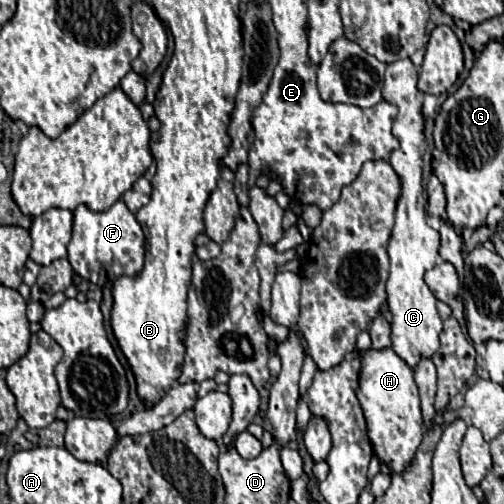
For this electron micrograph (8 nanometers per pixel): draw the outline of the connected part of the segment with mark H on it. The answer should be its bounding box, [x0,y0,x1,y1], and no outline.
[357,348,423,472]

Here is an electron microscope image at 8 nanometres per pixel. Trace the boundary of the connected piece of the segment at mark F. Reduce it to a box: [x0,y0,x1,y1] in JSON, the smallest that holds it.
[69,200,145,284]

